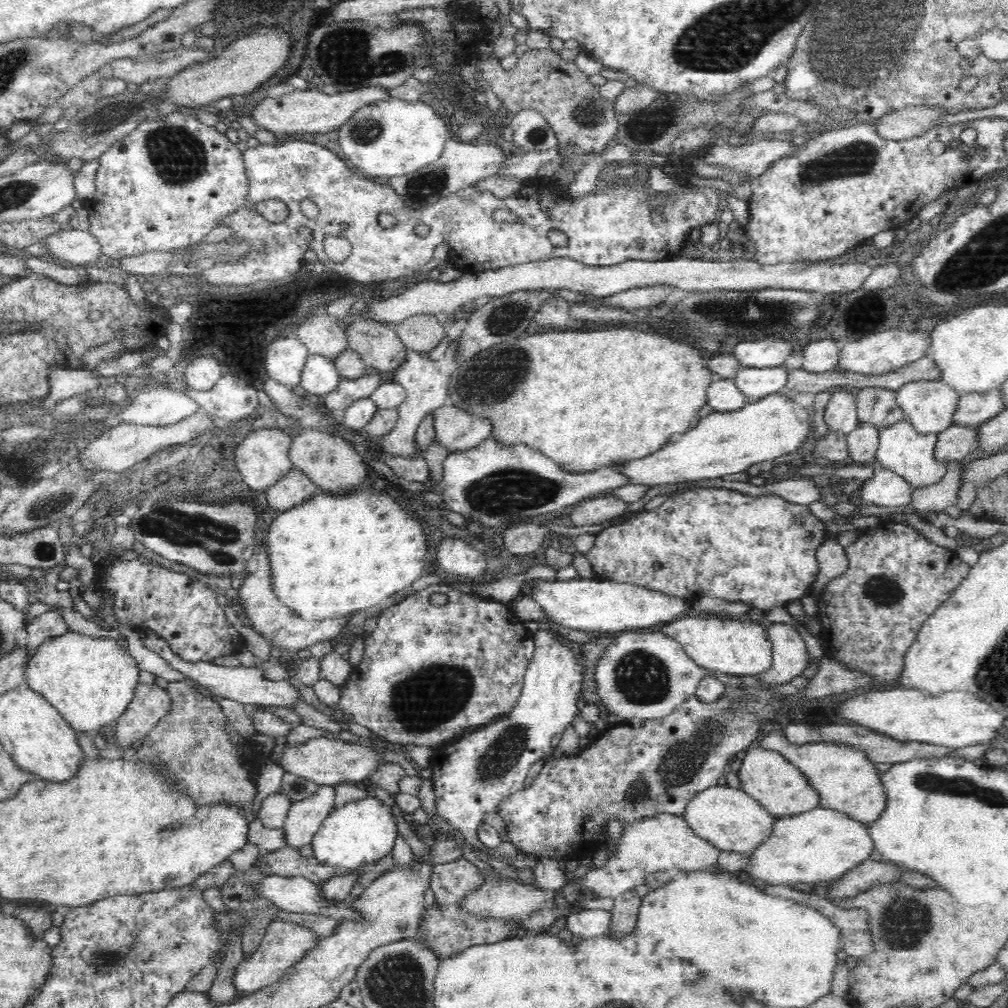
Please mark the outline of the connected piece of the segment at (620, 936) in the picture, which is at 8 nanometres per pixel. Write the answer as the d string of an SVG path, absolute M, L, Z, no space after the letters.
M634 889L626 890L614 898L614 908L611 910L611 928L609 929L610 938L614 941L623 941L634 933L641 904L642 898Z

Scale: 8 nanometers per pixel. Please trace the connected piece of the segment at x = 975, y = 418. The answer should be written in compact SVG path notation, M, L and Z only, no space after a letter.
M1000 388L986 392L963 393L958 403L954 423L976 427L995 418L1006 409L1005 396Z

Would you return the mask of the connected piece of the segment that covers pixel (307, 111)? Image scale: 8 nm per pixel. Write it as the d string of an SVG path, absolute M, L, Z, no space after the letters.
M364 88L350 92L327 95L323 91L295 90L278 98L266 97L255 104L250 117L256 126L279 140L286 136L302 136L302 134L326 134L339 129L362 106L388 98L387 91L380 88Z

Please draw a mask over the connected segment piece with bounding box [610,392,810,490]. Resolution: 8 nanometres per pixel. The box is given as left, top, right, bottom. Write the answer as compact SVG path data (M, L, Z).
M786 392L776 393L762 397L754 404L748 403L740 410L735 410L732 412L715 411L715 413L710 414L706 418L701 418L700 422L696 424L696 428L694 428L694 430L688 430L688 432L684 432L683 434L674 434L668 440L667 444L664 444L660 450L650 454L648 457L632 460L628 463L619 465L618 467L610 467L610 469L614 469L618 475L622 475L622 477L627 480L627 484L625 486L640 486L641 488L648 488L649 490L654 488L654 486L662 486L663 484L674 485L678 483L690 483L691 481L716 479L726 476L726 474L736 474L736 472L746 471L748 470L749 466L756 465L758 462L770 461L771 459L776 459L781 455L788 455L789 453L796 452L796 450L801 446L802 440L807 437L809 429L808 410L804 406L801 406L795 402L793 395Z

